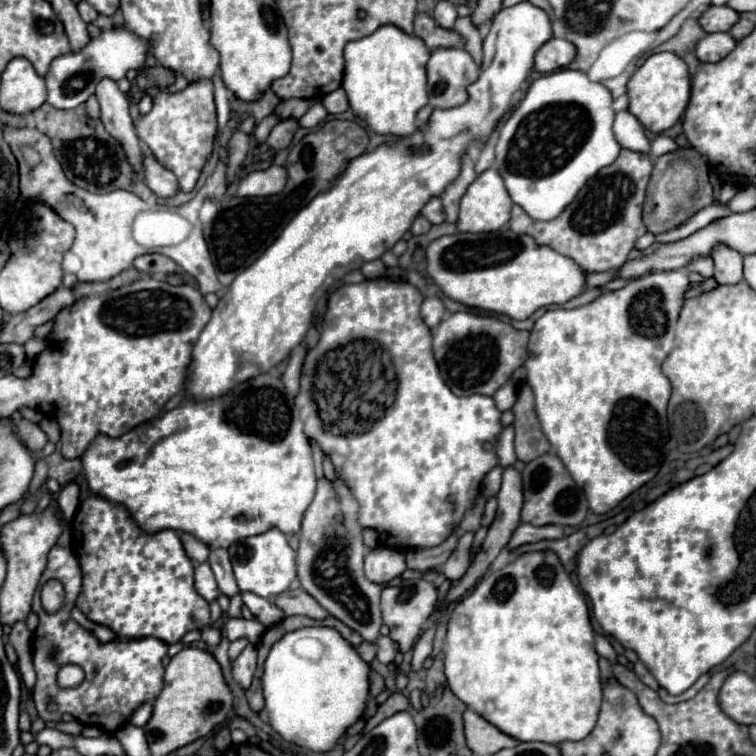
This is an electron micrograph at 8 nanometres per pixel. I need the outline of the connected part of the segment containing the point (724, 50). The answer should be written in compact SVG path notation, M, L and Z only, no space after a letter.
M709 33L697 43L695 55L703 63L717 63L727 57L727 53L735 49L735 45L737 41L729 33Z

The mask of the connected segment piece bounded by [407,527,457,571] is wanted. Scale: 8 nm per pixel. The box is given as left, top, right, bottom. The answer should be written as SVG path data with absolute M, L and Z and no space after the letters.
M453 527L453 533L435 547L425 547L425 549L409 549L407 551L407 569L413 571L429 571L433 567L439 567L447 561L451 551L457 545L457 527Z

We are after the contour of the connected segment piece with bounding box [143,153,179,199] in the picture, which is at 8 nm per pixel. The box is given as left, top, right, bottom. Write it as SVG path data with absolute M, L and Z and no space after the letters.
M151 153L145 155L143 167L145 167L145 183L157 197L167 199L179 193L179 181L175 181L175 175L163 165L159 165Z

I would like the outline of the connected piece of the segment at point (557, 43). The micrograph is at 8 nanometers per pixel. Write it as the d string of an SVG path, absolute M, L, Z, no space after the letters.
M565 39L547 41L535 55L535 69L539 73L551 73L561 67L567 67L577 57L575 45Z

